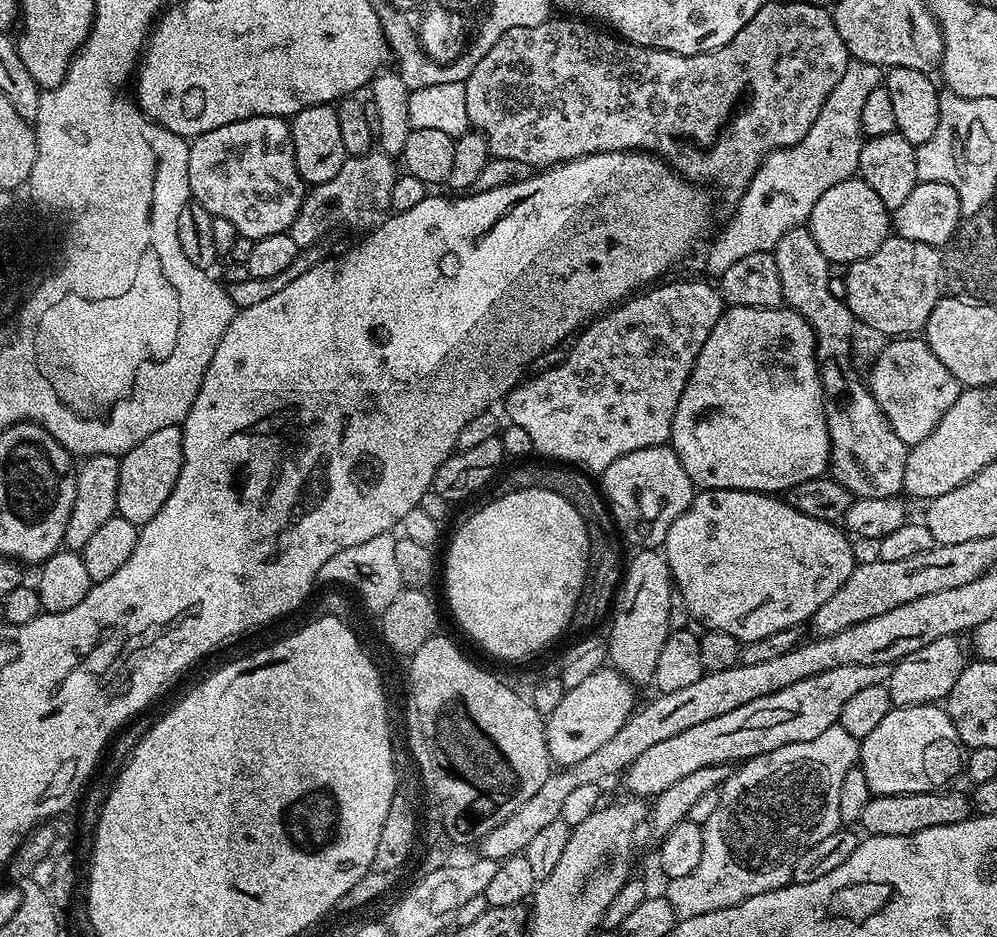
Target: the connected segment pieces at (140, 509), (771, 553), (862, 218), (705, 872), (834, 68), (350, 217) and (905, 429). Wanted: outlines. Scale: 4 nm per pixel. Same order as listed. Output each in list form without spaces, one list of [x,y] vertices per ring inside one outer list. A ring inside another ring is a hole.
[[[178,424],[166,426],[163,430],[142,438],[142,442],[138,442],[138,446],[119,457],[119,461],[117,513],[131,524],[148,524],[150,518],[154,518],[154,514],[158,514],[158,510],[166,506],[166,498],[170,498],[178,482],[178,474],[184,461],[183,427]]]
[[[709,488],[697,491],[691,506],[674,518],[662,545],[662,555],[672,571],[672,583],[689,617],[695,623],[697,620],[704,624],[700,626],[705,629],[734,634],[734,638],[743,642],[795,628],[803,625],[803,620],[804,623],[811,621],[818,606],[850,578],[856,567],[858,557],[852,553],[851,542],[836,524],[827,524],[794,510],[787,499],[763,492]]]
[[[843,180],[838,182],[838,186],[830,186],[830,190],[814,202],[806,227],[814,242],[818,242],[818,250],[822,250],[833,265],[847,266],[866,258],[866,254],[874,254],[874,250],[882,246],[890,234],[890,210],[882,206],[878,194],[874,194],[864,180]]]
[[[840,727],[827,728],[818,734],[818,738],[810,738],[810,742],[794,742],[782,746],[778,750],[770,750],[766,754],[756,756],[752,760],[743,761],[729,775],[728,779],[720,785],[720,801],[714,809],[714,814],[710,814],[708,821],[702,825],[704,837],[702,838],[702,859],[698,861],[698,866],[686,874],[686,878],[674,878],[668,880],[666,886],[666,895],[670,906],[674,906],[674,914],[677,921],[686,918],[698,918],[698,914],[710,914],[714,910],[726,910],[738,902],[746,902],[746,898],[754,898],[754,894],[766,894],[784,887],[792,878],[792,871],[802,854],[810,850],[810,846],[815,846],[817,842],[822,842],[822,838],[827,838],[834,834],[841,827],[840,815],[838,814],[838,793],[842,790],[842,778],[846,778],[846,770],[850,770],[858,760],[860,754],[860,741],[855,740],[846,730]]]
[[[766,2],[734,34],[726,46],[718,50],[710,50],[702,54],[687,56],[686,54],[674,54],[663,52],[660,48],[647,48],[641,44],[631,44],[611,31],[597,26],[584,18],[560,18],[556,20],[549,18],[542,22],[542,26],[518,26],[514,30],[506,30],[490,50],[474,66],[474,74],[465,80],[463,85],[466,90],[466,114],[468,123],[477,132],[483,132],[488,143],[488,155],[500,160],[513,160],[516,164],[540,164],[536,166],[551,166],[553,164],[565,164],[568,160],[577,160],[579,156],[589,156],[599,152],[647,152],[660,157],[664,163],[680,173],[685,180],[692,181],[697,186],[708,186],[708,183],[717,184],[720,188],[728,188],[724,196],[731,202],[739,201],[743,192],[748,189],[749,182],[754,174],[760,169],[763,162],[770,153],[780,148],[789,148],[802,138],[814,126],[826,98],[830,98],[830,90],[838,86],[842,74],[846,74],[846,66],[850,59],[846,50],[846,42],[842,42],[842,34],[838,34],[838,26],[834,26],[832,14],[828,8],[819,8],[810,2],[804,4],[772,4]]]
[[[373,150],[362,156],[348,156],[342,170],[330,182],[309,187],[298,218],[294,218],[290,234],[300,249],[312,248],[321,243],[327,232],[335,228],[357,228],[360,234],[376,228],[392,212],[390,190],[398,175],[393,157],[386,152]]]
[[[896,338],[880,352],[880,357],[872,364],[872,373],[866,376],[866,384],[872,397],[882,406],[894,434],[902,438],[909,446],[922,442],[938,422],[942,422],[942,414],[954,406],[960,397],[962,386],[938,362],[938,354],[930,350],[927,342],[920,338]]]

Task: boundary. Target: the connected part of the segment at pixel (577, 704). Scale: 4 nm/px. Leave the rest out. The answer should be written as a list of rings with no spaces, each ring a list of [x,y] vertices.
[[[615,670],[595,672],[590,674],[590,678],[586,678],[586,682],[567,689],[562,702],[558,702],[558,706],[554,706],[554,710],[548,715],[544,725],[549,757],[557,765],[563,766],[579,762],[580,759],[588,757],[594,750],[598,750],[598,746],[602,746],[613,734],[618,734],[618,730],[622,730],[622,726],[632,715],[634,711],[632,691],[634,691],[633,685]]]

